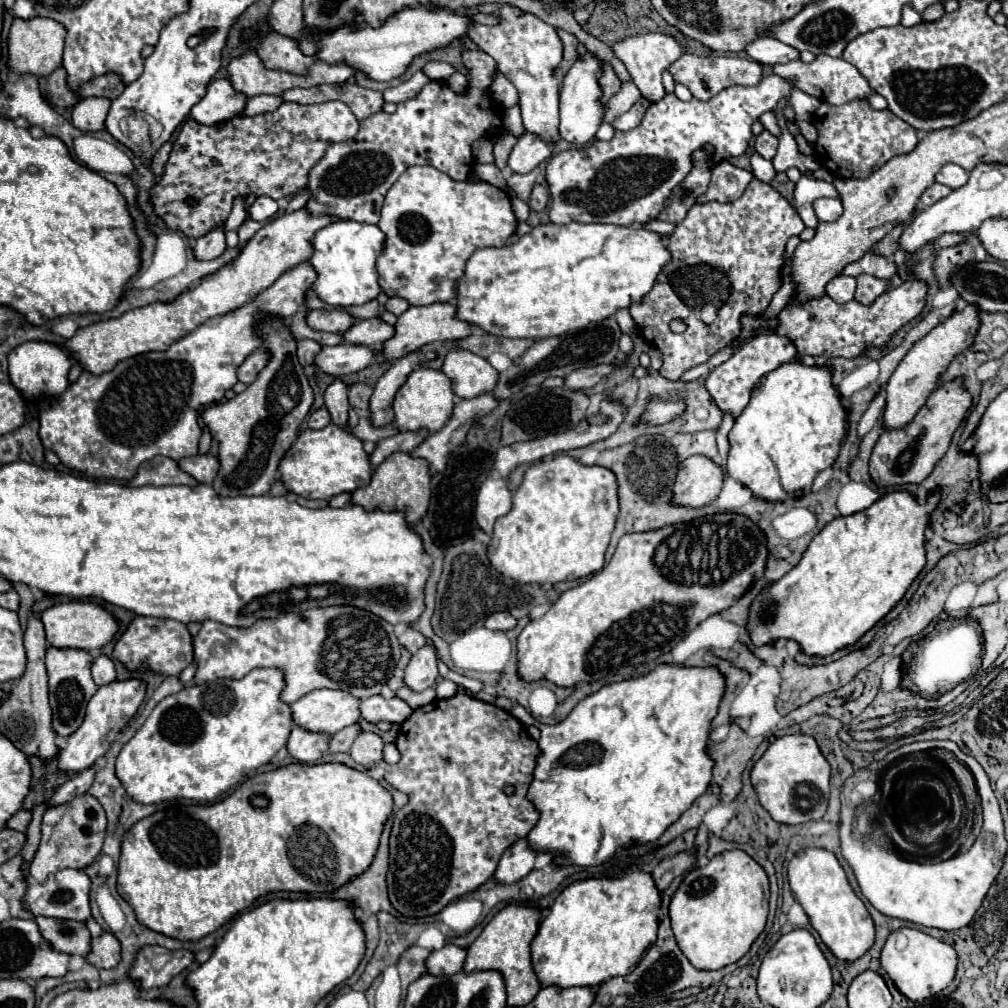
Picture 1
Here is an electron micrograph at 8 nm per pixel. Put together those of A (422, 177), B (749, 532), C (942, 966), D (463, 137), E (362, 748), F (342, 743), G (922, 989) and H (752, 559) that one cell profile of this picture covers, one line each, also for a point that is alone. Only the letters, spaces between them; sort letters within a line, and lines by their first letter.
A
B H
C G
D
E
F

